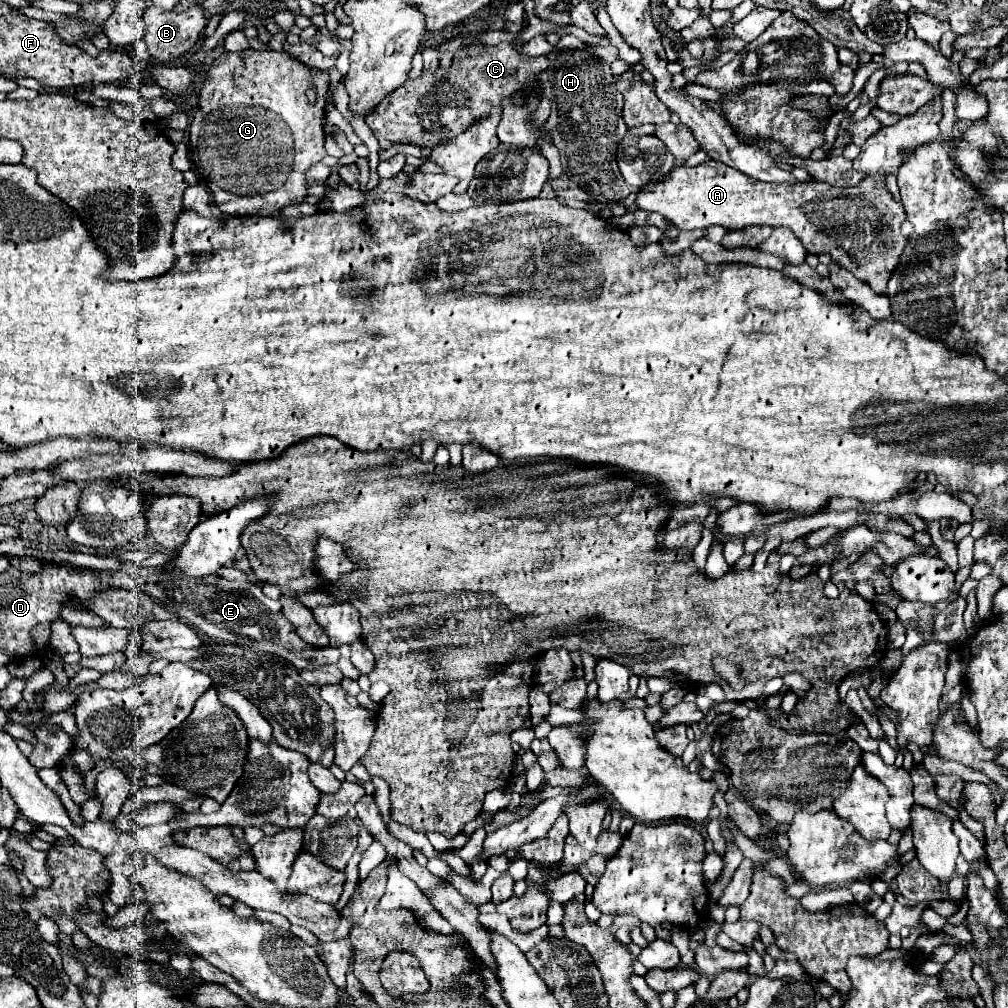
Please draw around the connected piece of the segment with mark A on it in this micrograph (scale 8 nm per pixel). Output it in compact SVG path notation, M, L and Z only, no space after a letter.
M704 161L698 167L678 167L672 169L666 179L660 183L648 185L646 191L642 191L636 197L636 205L644 211L660 213L664 219L674 223L680 231L694 231L694 229L706 229L710 225L720 225L728 231L744 229L748 225L770 225L770 227L788 227L804 245L806 253L812 255L830 255L832 261L838 267L844 267L854 273L860 281L868 283L874 293L888 295L888 281L892 273L898 269L902 261L904 247L908 243L908 237L900 233L900 225L906 219L904 205L896 201L884 181L884 175L874 175L862 179L854 187L832 187L828 183L794 183L794 185L776 185L776 183L760 183L742 171L736 171L720 161Z

